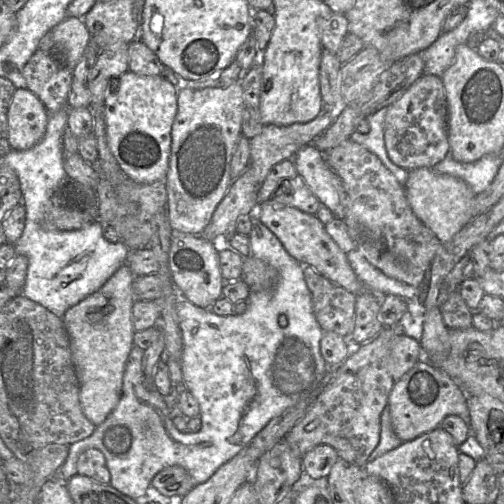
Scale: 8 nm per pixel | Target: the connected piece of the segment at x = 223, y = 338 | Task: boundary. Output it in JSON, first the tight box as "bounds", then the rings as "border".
{"bounds":[157,213,330,485],"border":[[[250,213],[251,231],[248,235],[251,255],[261,259],[270,266],[274,267],[279,274],[279,281],[276,288],[272,291],[251,291],[247,299],[248,307],[241,314],[231,314],[220,316],[211,309],[201,308],[190,301],[180,298],[177,301],[176,310],[179,318],[179,324],[183,335],[183,354],[180,361],[183,379],[187,389],[194,395],[200,406],[201,429],[198,432],[191,433],[180,432],[173,424],[170,417],[165,417],[165,429],[167,434],[163,435],[162,445],[159,446],[157,454],[161,455],[166,465],[177,465],[183,467],[191,476],[195,485],[207,481],[223,464],[231,460],[242,449],[249,446],[253,438],[275,417],[282,414],[286,409],[296,405],[303,399],[316,399],[324,387],[324,378],[330,369],[330,365],[324,360],[320,351],[320,341],[324,334],[313,311],[313,302],[311,292],[304,278],[304,268],[301,263],[294,259],[284,248],[280,240],[268,229],[260,219]]]}

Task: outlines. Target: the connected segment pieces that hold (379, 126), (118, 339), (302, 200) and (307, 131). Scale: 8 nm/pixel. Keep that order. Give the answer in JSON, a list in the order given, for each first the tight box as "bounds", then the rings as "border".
[{"bounds":[350,107,409,186],"border":[[[384,107],[367,116],[366,120],[369,123],[369,132],[364,134],[356,130],[351,134],[350,140],[374,153],[383,165],[396,177],[398,182],[404,186],[408,178],[409,170],[394,164],[390,160],[385,148],[384,122],[387,110],[388,107]]]},{"bounds":[62,264,136,427],"border":[[[122,264],[99,290],[69,308],[62,318],[70,338],[81,407],[96,427],[105,421],[121,396],[126,362],[136,332],[132,322],[134,279],[128,264]]]},{"bounds":[271,173,321,214],"border":[[[298,173],[279,184],[273,192],[271,201],[276,204],[295,207],[308,214],[316,214],[321,205]]]},{"bounds":[248,108,334,189],"border":[[[324,108],[313,120],[306,123],[293,123],[290,125],[264,125],[262,131],[250,139],[250,162],[248,168],[253,172],[253,184],[260,189],[264,179],[273,165],[286,160],[293,159],[295,153],[303,146],[310,144],[312,140],[323,133],[334,119],[331,113]]]}]

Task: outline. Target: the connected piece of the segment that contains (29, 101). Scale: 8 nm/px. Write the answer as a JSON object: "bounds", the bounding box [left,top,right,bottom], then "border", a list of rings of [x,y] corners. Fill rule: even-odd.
{"bounds":[8,88,48,150],"border":[[[16,88],[8,109],[8,138],[11,149],[27,150],[44,136],[48,111],[27,88]]]}

